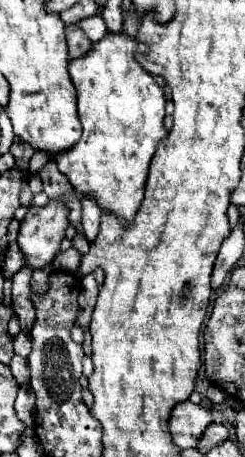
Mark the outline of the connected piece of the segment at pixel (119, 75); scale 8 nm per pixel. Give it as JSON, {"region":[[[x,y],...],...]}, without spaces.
{"region":[[[107,33],[101,41],[93,43],[93,49],[85,57],[69,63],[69,75],[77,89],[77,115],[83,125],[83,137],[75,147],[59,153],[57,157],[59,171],[69,179],[75,191],[95,199],[101,211],[121,215],[125,221],[131,221],[141,205],[149,159],[153,157],[153,149],[167,135],[163,127],[163,117],[165,117],[163,91],[153,81],[151,73],[147,73],[135,61],[137,51],[145,51],[145,45],[137,43],[135,39],[123,33],[117,35]]]}

